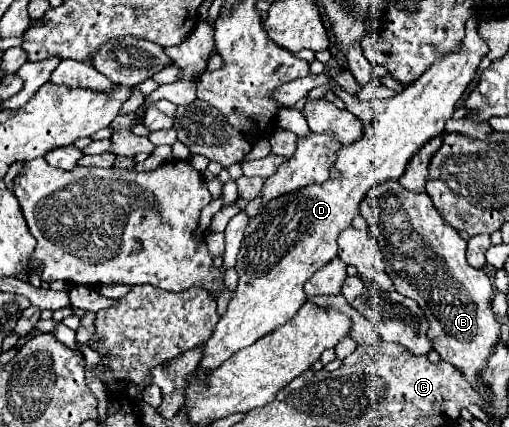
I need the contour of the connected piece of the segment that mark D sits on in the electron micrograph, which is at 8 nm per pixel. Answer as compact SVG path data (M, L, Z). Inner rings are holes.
M473 18L467 20L465 30L467 34L459 52L437 60L419 80L387 100L375 98L361 102L349 96L325 72L288 82L273 92L277 102L283 106L293 106L311 88L331 86L335 94L343 98L347 110L363 122L365 136L351 146L339 148L337 158L331 164L341 174L339 178L329 178L323 184L311 184L287 196L279 196L271 200L259 216L249 220L235 266L239 272L239 286L233 292L227 312L217 322L213 336L205 344L205 356L199 364L201 368L213 370L221 366L227 356L235 354L239 348L251 346L261 336L289 322L307 302L303 292L305 280L309 280L319 268L337 256L337 236L351 226L355 216L359 216L359 206L369 188L379 182L399 180L407 170L411 156L415 156L423 144L445 130L445 122L451 118L467 84L475 78L481 58L489 52L487 44L477 34L477 24Z

